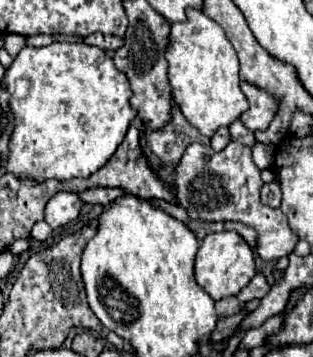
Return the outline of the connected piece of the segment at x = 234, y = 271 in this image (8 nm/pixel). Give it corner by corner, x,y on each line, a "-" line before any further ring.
233,230
211,232
201,240
195,260
195,280
213,300
237,296
251,282
255,274
257,270
255,270
253,250
237,232

